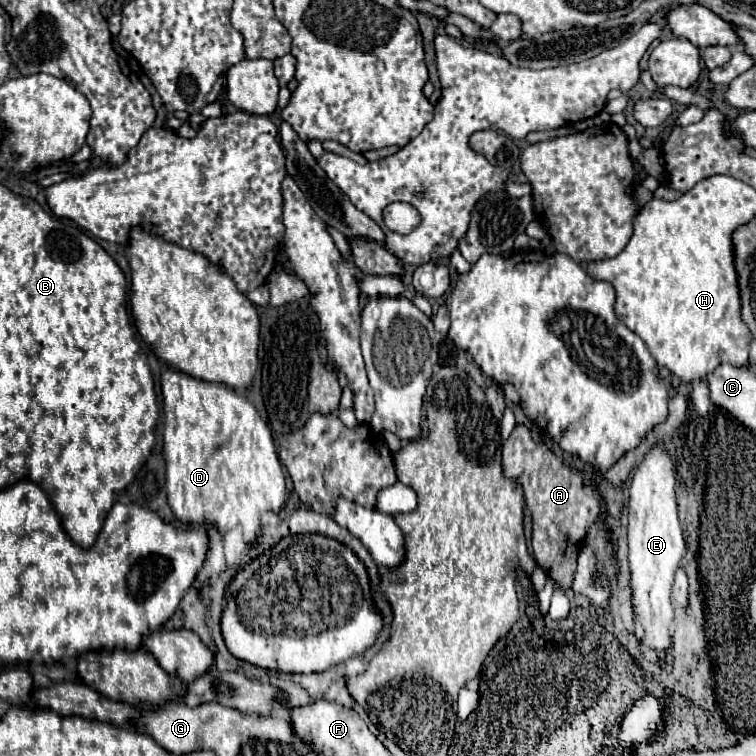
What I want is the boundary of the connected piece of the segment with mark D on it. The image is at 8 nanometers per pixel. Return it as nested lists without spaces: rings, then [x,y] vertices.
[[[165,371],[163,385],[163,409],[165,409],[165,443],[163,457],[167,463],[167,501],[173,515],[183,523],[213,525],[223,535],[235,527],[241,527],[245,543],[253,545],[261,531],[261,513],[279,513],[285,503],[285,475],[277,459],[271,431],[261,421],[255,407],[233,389],[221,383],[207,383],[193,379],[179,371]]]

